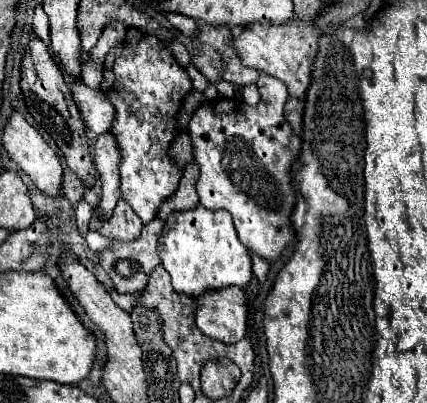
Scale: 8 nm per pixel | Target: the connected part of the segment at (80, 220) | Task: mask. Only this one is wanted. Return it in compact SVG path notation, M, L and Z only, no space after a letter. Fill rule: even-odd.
M81 200L75 206L76 223L79 225L79 232L83 235L83 237L85 237L89 231L88 226L89 221L91 221L92 214L93 208L85 200ZM83 229L85 229L85 231L83 231Z

